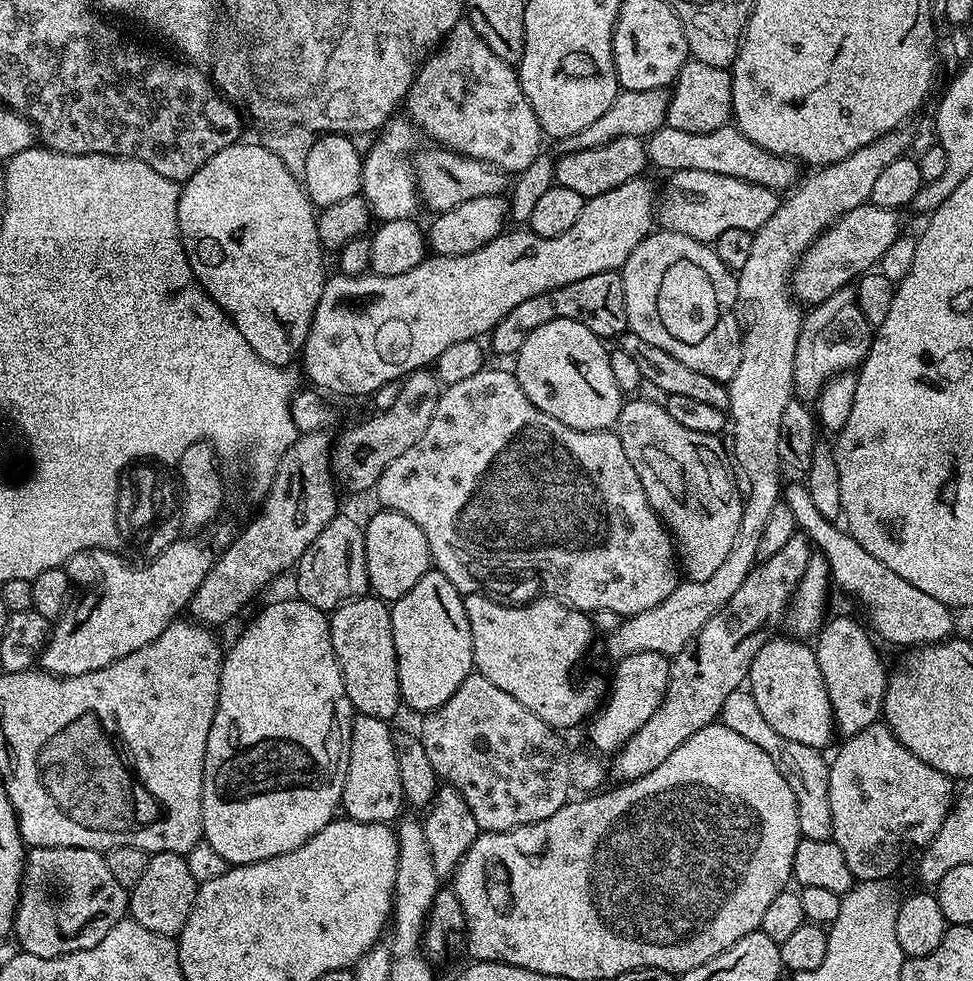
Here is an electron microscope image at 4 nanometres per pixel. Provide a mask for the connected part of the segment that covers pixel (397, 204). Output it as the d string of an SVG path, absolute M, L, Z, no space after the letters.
M393 119L384 125L375 137L369 152L363 153L362 182L360 191L368 204L369 213L377 216L377 221L411 220L417 214L416 207L421 207L420 193L416 190L416 173L414 171L414 153L417 151L416 136L418 129L415 124Z

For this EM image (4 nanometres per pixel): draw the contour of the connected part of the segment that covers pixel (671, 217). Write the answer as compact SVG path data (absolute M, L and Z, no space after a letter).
M682 170L667 177L669 188L664 192L664 201L658 204L658 220L665 229L689 235L690 238L705 242L715 242L722 230L746 230L755 233L774 214L778 196L773 189L763 188L738 178L722 174L706 174L706 170Z

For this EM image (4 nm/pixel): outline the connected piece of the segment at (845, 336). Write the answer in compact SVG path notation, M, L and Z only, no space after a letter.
M851 287L839 288L830 298L811 309L804 316L804 325L798 334L798 346L794 350L794 380L792 387L795 395L804 402L815 402L820 389L830 378L839 372L859 369L872 345L873 325L866 322Z

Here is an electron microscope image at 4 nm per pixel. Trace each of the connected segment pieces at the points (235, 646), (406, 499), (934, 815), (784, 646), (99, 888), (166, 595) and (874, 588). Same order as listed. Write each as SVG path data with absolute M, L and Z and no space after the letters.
M276 600L268 604L245 628L244 633L232 644L232 649L224 652L224 665L220 667L220 693L218 706L214 714L214 722L210 726L210 738L206 742L206 758L204 759L204 785L202 786L202 826L203 839L230 866L253 864L266 858L274 858L278 854L290 854L290 850L298 850L302 842L314 838L322 826L326 826L337 815L341 807L340 799L346 782L346 770L350 762L350 730L354 709L346 694L346 686L342 682L340 668L336 665L334 646L328 629L329 617L322 610L310 606L305 600Z
M485 366L471 378L447 385L441 391L425 434L410 450L399 455L383 470L374 487L374 494L384 508L406 514L406 518L410 518L410 522L414 522L414 526L418 526L418 530L426 534L435 571L446 574L446 578L450 578L450 582L454 582L454 586L462 594L479 593L480 587L472 584L473 578L484 576L484 572L492 572L492 568L536 568L536 572L544 572L544 576L548 576L552 598L589 614L617 612L617 617L627 618L642 610L650 610L658 606L658 602L670 598L678 583L678 557L674 541L664 527L664 521L650 506L646 490L642 490L642 482L638 482L638 474L634 474L634 466L630 466L630 458L626 458L626 450L622 450L622 442L616 437L615 431L583 432L558 422L558 418L550 418L550 414L538 410L538 406L534 406L534 402L526 398L522 386L511 371L503 372L500 368Z
M883 722L866 726L866 730L858 730L858 734L847 737L843 743L844 745L837 750L836 757L831 757L828 765L828 793L830 794L830 818L832 819L831 840L842 850L842 854L846 854L846 866L850 866L852 875L857 881L888 880L899 870L900 863L911 852L919 853L927 848L928 843L938 834L938 830L942 830L942 822L946 822L948 812L954 806L953 781L946 774L934 770L934 766L926 766L926 762L922 762L922 758L914 758L914 754L910 754L910 750L906 750L906 746L902 746L902 742L898 742L898 738L894 738L894 734Z
M800 638L776 639L765 640L762 650L754 654L746 681L747 691L751 692L754 702L758 702L762 718L766 718L782 738L802 742L802 746L827 749L836 732L836 723L813 645Z
M50 846L49 848L28 848L24 858L24 875L20 878L20 899L16 902L14 917L14 940L23 951L38 958L58 958L74 954L78 950L90 950L114 930L120 920L125 919L128 910L128 892L118 886L110 866L104 861L105 853Z
M200 538L178 539L161 556L144 562L148 564L131 564L118 553L107 548L87 548L69 558L66 565L69 580L76 576L104 576L108 588L100 592L100 604L92 608L92 616L88 616L72 636L60 632L60 636L53 636L56 644L44 645L44 653L38 661L43 671L54 676L77 676L102 670L118 662L118 658L142 650L142 646L154 642L154 638L187 609L214 563L214 552Z
M796 482L789 488L787 485L782 492L782 503L790 506L790 514L794 514L797 529L827 558L831 581L871 611L870 620L886 641L908 648L935 644L951 637L954 622L948 605L938 602L930 594L923 593L898 574L894 574L894 570L883 565L874 554L867 553L851 533L834 526L835 523L818 510L805 483Z

